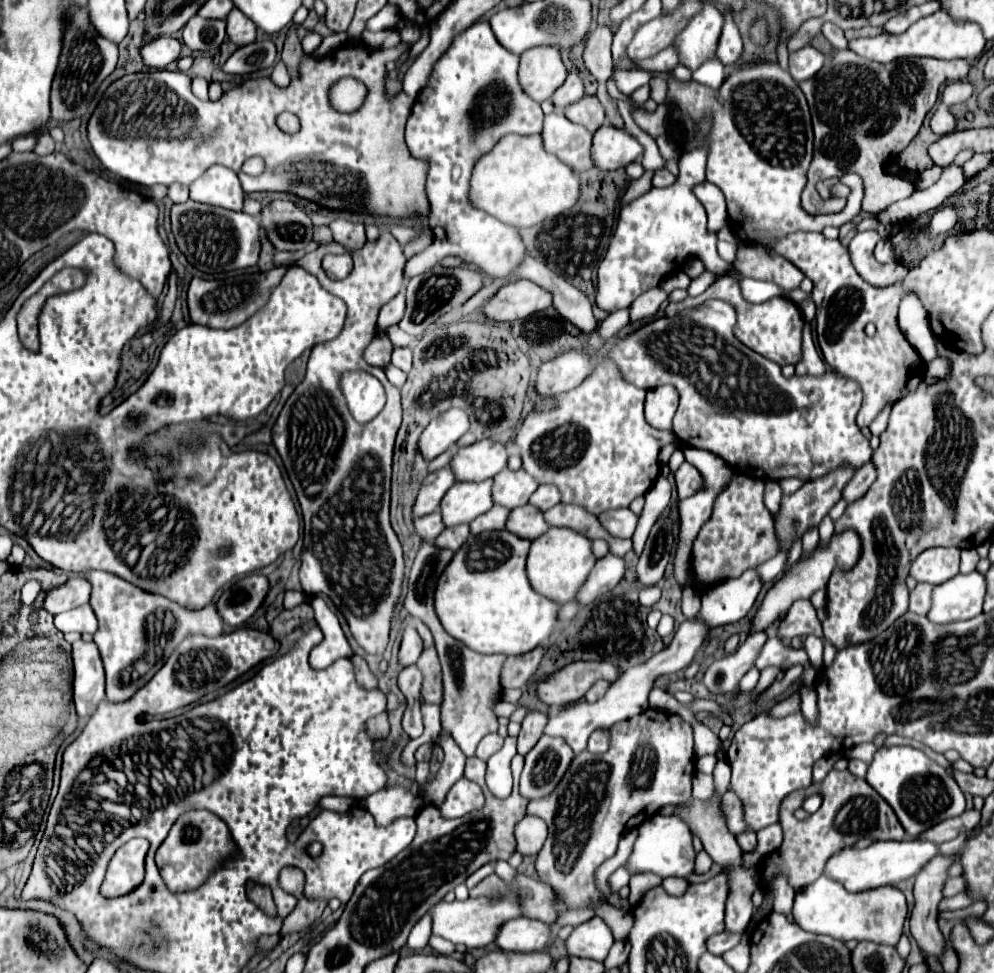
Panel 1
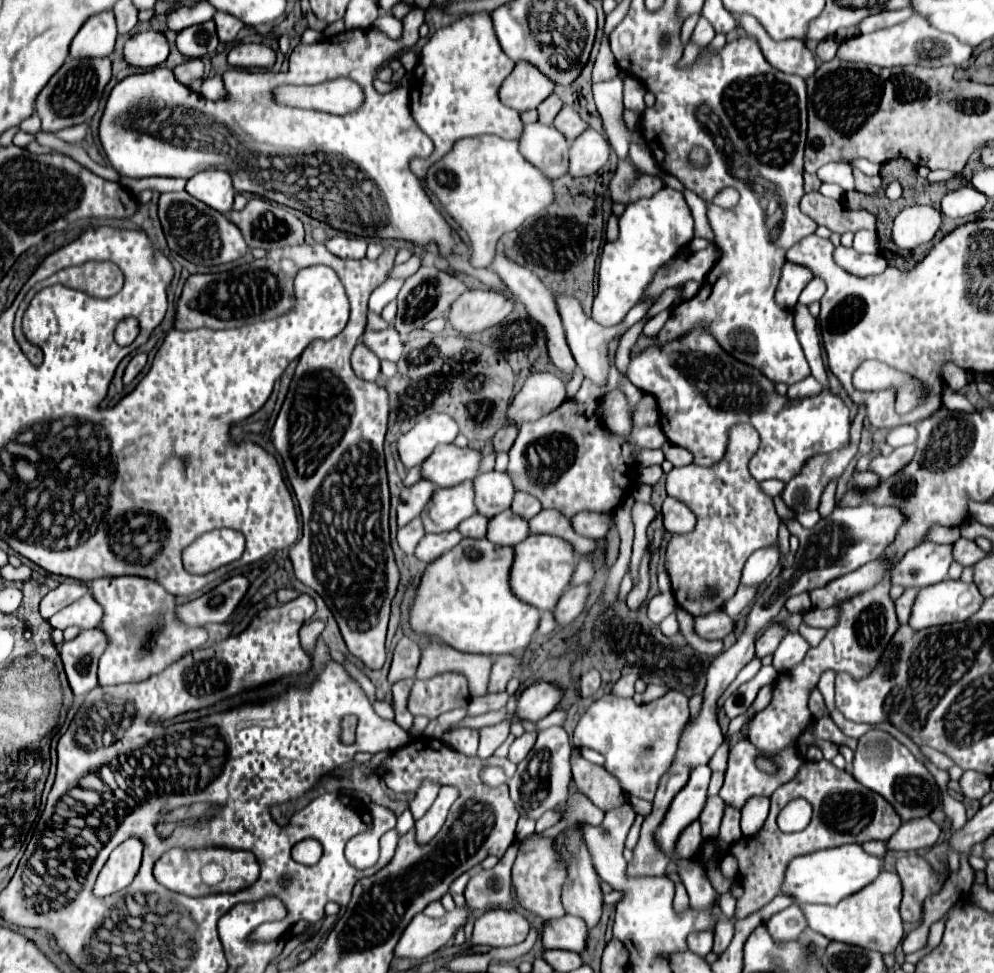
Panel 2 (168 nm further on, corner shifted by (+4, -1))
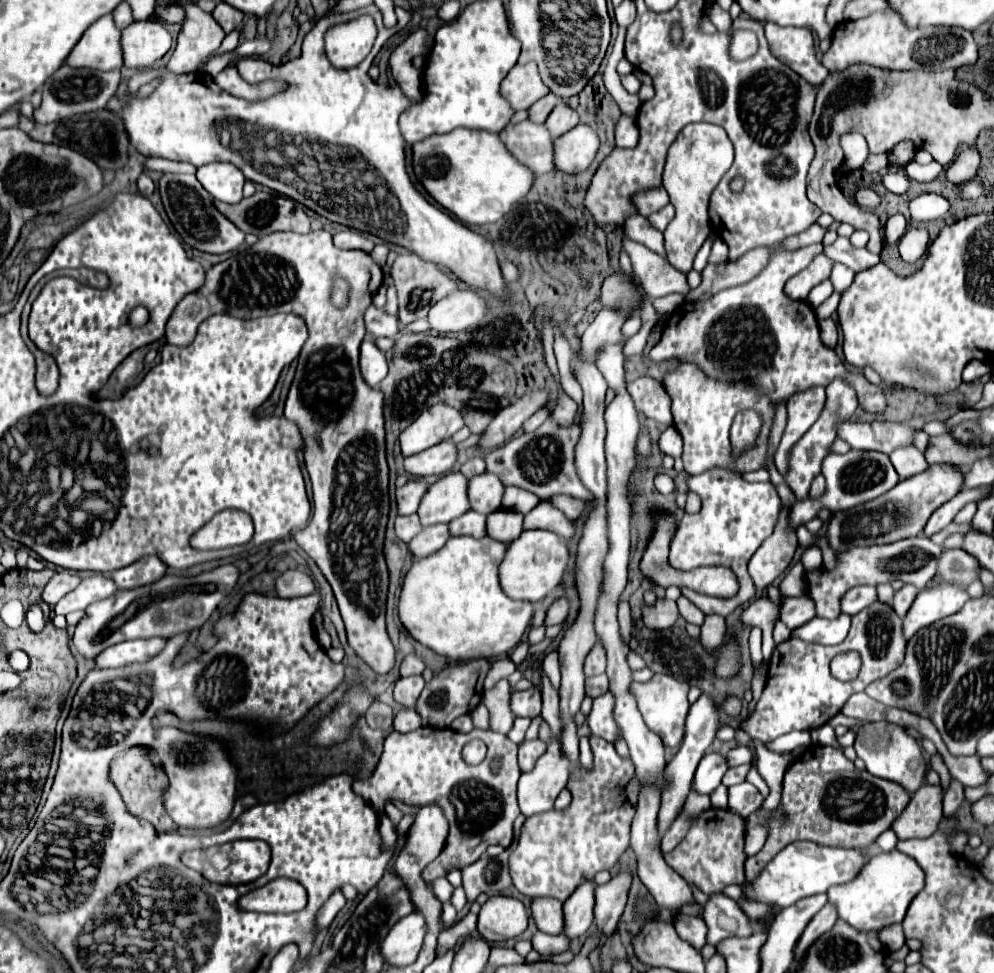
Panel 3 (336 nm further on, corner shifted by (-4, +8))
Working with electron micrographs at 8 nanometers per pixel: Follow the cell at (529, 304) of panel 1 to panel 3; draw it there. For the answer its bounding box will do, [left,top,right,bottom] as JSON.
[428,288,486,332]

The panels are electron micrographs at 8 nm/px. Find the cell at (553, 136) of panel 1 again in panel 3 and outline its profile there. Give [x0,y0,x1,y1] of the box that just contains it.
[498,120,554,174]

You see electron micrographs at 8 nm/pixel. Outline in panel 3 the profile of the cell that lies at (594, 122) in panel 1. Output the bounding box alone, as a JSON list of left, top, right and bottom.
[544,100,580,138]

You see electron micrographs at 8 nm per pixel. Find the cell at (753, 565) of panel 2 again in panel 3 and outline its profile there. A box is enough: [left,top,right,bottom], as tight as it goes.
[788,450,900,528]

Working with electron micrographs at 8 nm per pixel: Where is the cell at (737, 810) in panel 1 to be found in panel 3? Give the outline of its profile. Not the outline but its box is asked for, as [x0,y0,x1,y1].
[710,784,728,808]

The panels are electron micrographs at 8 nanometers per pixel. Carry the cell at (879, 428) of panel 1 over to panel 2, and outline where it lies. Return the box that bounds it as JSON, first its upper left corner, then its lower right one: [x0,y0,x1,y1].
[886,425,916,447]

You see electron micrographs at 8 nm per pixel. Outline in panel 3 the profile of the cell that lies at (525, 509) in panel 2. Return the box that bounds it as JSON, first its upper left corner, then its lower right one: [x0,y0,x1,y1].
[502,486,538,512]

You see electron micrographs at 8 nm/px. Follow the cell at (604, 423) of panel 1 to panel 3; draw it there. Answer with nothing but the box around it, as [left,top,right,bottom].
[484,418,592,500]

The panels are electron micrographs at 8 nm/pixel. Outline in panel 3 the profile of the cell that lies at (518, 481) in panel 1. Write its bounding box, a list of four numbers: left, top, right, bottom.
[470,474,504,514]

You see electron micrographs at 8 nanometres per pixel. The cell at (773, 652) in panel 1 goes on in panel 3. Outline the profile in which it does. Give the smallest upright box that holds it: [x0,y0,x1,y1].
[792,612,850,644]

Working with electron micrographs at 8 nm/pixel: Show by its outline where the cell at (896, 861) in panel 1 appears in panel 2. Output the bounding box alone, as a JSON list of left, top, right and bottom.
[782,845,884,905]

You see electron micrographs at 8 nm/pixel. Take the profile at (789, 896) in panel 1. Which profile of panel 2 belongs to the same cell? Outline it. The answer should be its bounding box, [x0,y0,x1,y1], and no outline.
[766,905,806,941]

